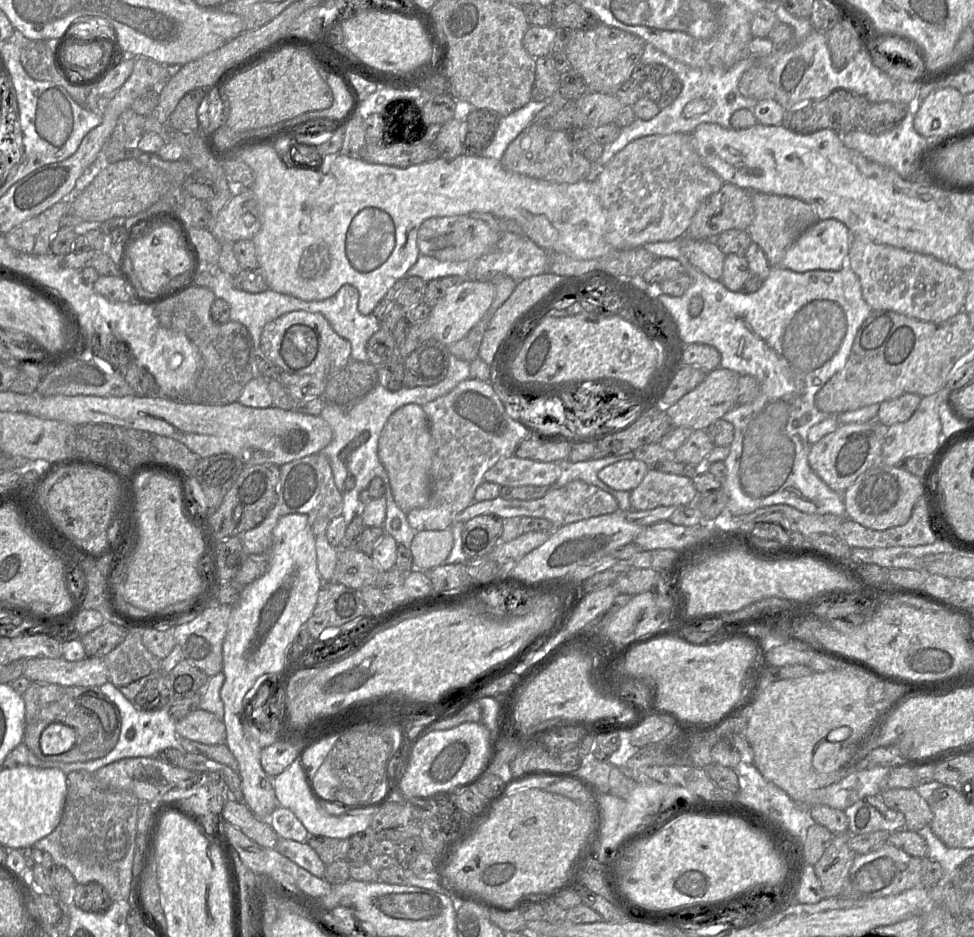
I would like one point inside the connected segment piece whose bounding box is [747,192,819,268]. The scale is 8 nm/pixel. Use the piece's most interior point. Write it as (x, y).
(779, 221)

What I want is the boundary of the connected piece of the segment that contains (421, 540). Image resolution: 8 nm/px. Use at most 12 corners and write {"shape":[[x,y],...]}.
{"shape":[[451,529],[418,531],[410,545],[414,567],[444,564]]}

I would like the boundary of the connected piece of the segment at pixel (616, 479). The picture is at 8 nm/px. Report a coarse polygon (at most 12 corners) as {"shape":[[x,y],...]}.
{"shape":[[624,459],[602,468],[598,477],[614,490],[632,491],[649,468]]}

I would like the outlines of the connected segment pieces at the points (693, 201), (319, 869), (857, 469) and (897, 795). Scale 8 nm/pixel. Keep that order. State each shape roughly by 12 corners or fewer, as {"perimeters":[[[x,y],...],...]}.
{"perimeters":[[[690,134],[629,143],[592,184],[605,240],[682,238],[724,182]],[[279,838],[275,849],[314,876],[326,865],[307,842]],[[839,424],[809,465],[844,494],[880,462],[888,427]],[[915,788],[883,791],[884,804],[901,812],[906,829],[930,826],[932,810]]]}

